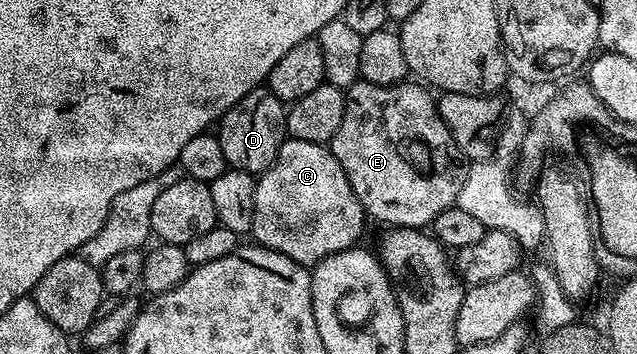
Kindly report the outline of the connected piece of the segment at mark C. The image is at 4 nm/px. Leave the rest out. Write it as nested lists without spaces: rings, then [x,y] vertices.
[[[290,137],[280,147],[274,162],[254,182],[253,240],[265,249],[288,255],[288,259],[301,265],[314,267],[326,257],[355,248],[361,242],[358,240],[361,239],[366,224],[366,212],[352,191],[352,183],[348,183],[348,175],[344,175],[344,167],[340,167],[336,155],[332,155],[326,145],[304,143]]]

